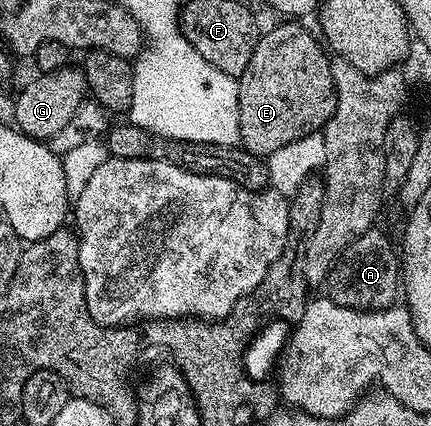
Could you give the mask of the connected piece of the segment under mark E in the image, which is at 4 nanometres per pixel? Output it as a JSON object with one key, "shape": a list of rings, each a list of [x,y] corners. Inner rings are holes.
{"shape":[[[280,23],[284,24],[261,35],[250,66],[238,78],[240,144],[243,151],[261,158],[298,138],[320,132],[336,109],[336,79],[325,45],[315,31],[307,32],[300,25],[303,23]]]}

